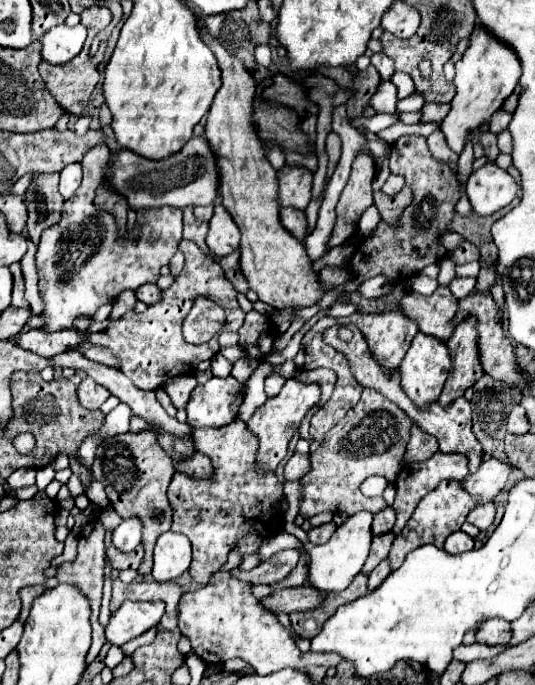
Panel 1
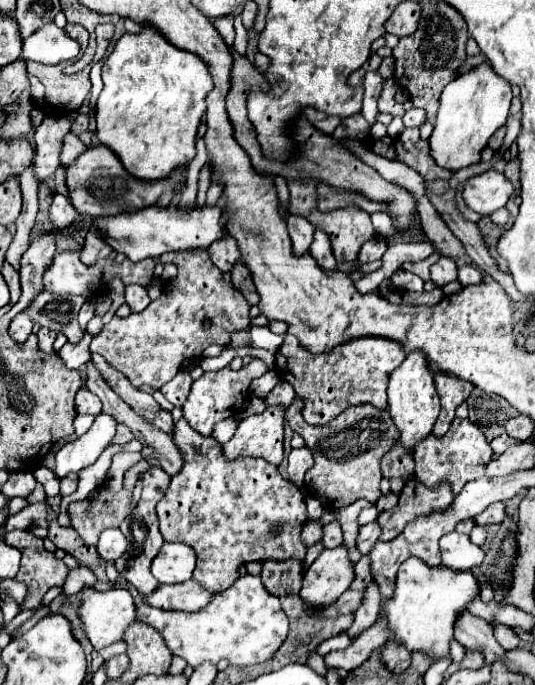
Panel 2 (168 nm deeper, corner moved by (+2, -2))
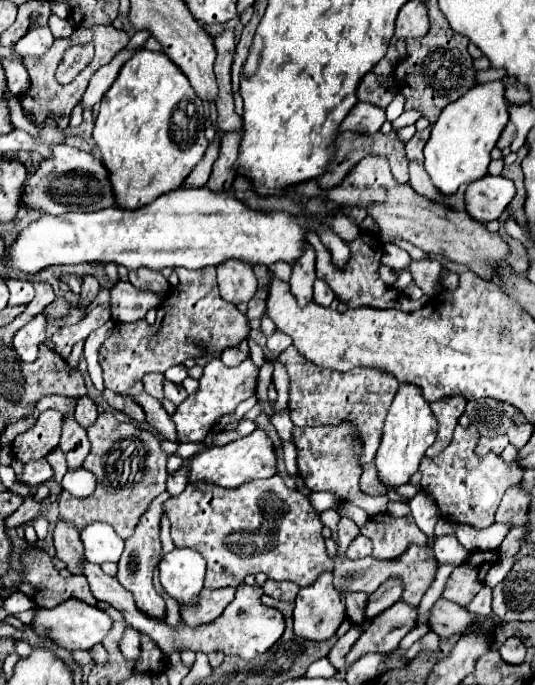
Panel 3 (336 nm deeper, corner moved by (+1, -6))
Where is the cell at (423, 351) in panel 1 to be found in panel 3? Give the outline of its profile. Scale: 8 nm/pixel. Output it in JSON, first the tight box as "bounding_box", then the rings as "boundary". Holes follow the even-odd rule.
{"bounding_box":[376,382,438,490],"boundary":[[[402,382],[392,400],[390,410],[388,410],[382,442],[380,442],[380,448],[376,454],[378,474],[380,474],[380,480],[386,482],[388,490],[394,490],[394,488],[406,484],[408,478],[418,470],[418,464],[424,458],[424,452],[436,440],[436,430],[438,430],[436,416],[430,410],[430,404],[424,398],[424,394],[420,392],[420,388],[414,384]]]}

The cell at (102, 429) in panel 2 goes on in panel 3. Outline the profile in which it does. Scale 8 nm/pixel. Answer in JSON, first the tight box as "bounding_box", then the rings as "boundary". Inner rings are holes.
{"bounding_box":[22,458,54,484],"boundary":[[[46,458],[36,460],[36,462],[28,462],[24,466],[24,474],[22,474],[22,482],[24,484],[42,484],[48,482],[54,476],[52,466],[48,464]]]}

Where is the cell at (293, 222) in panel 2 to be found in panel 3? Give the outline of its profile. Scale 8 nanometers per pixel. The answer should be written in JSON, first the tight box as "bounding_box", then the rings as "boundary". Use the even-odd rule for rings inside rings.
{"bounding_box":[290,244,316,306],"boundary":[[[306,244],[300,260],[294,262],[292,276],[290,276],[290,290],[300,302],[300,306],[312,300],[314,280],[316,280],[316,252],[310,244]]]}

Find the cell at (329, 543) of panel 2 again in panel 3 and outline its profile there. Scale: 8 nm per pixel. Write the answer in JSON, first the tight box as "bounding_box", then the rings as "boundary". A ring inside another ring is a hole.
{"bounding_box":[336,518,360,556],"boundary":[[[342,518],[342,520],[338,522],[338,530],[336,530],[336,534],[338,534],[338,554],[344,556],[348,544],[360,534],[360,530],[358,530],[358,526],[356,526],[352,520]]]}

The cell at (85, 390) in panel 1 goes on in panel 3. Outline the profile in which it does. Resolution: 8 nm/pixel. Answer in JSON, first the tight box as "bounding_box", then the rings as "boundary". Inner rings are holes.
{"bounding_box":[74,396,98,428],"boundary":[[[82,396],[82,398],[78,400],[78,406],[76,406],[76,414],[74,414],[74,418],[76,418],[76,422],[78,422],[80,426],[84,426],[84,428],[92,426],[92,424],[96,422],[96,418],[98,418],[98,412],[96,412],[96,404],[94,404],[94,400],[90,400],[88,396]]]}

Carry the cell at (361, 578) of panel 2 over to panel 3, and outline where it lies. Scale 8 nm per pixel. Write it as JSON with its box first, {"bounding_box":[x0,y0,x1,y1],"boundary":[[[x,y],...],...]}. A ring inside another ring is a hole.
{"bounding_box":[344,592,368,624],"boundary":[[[350,592],[350,594],[344,596],[346,614],[348,614],[348,618],[350,618],[354,624],[360,624],[360,622],[366,620],[366,616],[364,616],[366,600],[368,600],[368,596],[366,596],[364,592]]]}

